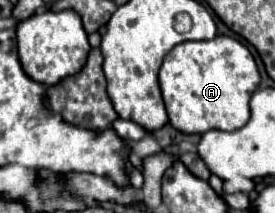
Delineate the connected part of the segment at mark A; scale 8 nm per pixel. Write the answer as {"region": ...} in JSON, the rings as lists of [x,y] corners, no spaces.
{"region":[[[217,35],[209,41],[187,41],[171,49],[159,69],[159,87],[169,123],[183,133],[211,129],[235,131],[249,121],[249,99],[259,87],[259,69],[251,51],[237,39]]]}

